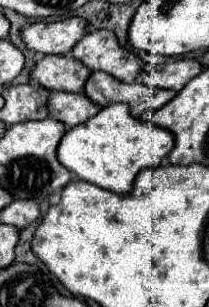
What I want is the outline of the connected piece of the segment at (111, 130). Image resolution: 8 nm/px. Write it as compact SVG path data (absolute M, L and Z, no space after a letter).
M111 104L109 108L101 108L101 112L87 122L67 130L57 148L57 158L81 180L117 194L127 194L133 190L137 174L143 168L159 166L161 160L169 156L173 146L173 132L129 116L129 104Z

